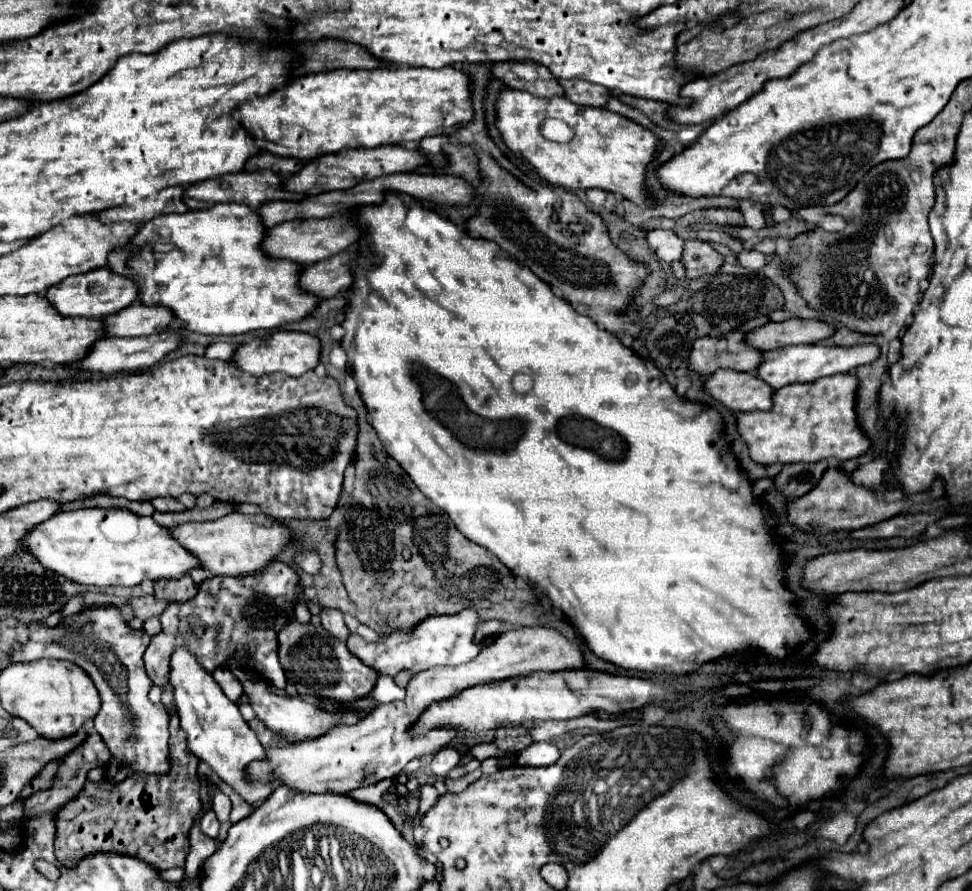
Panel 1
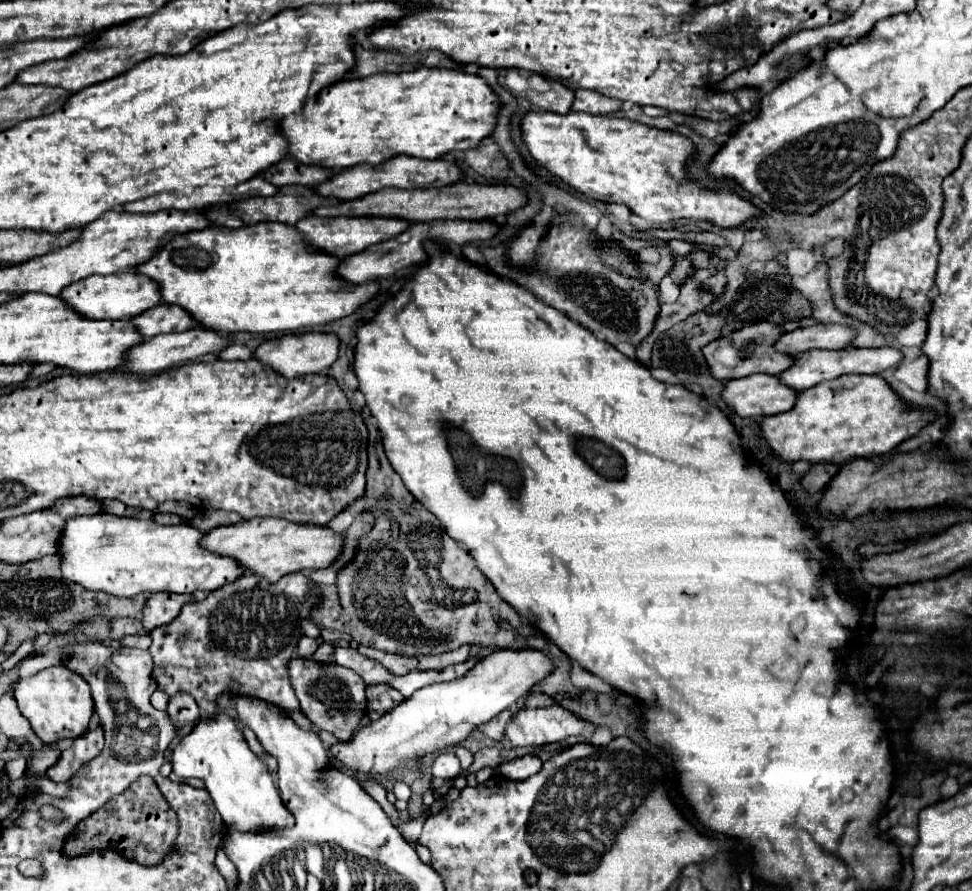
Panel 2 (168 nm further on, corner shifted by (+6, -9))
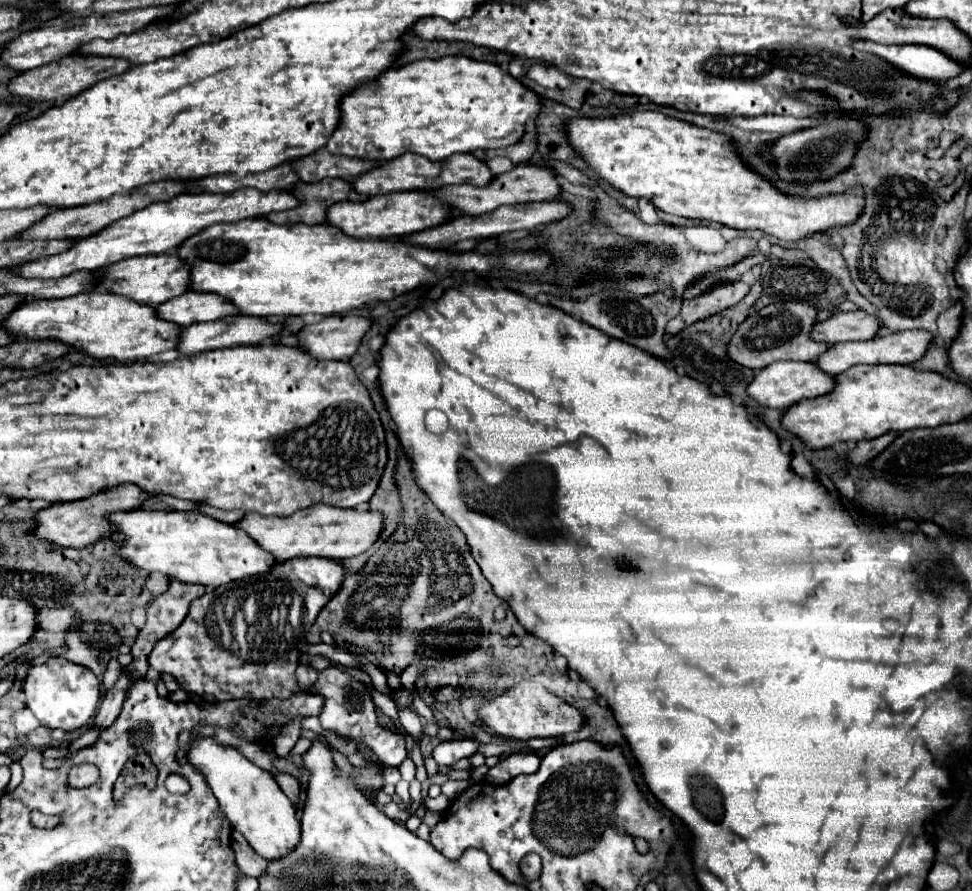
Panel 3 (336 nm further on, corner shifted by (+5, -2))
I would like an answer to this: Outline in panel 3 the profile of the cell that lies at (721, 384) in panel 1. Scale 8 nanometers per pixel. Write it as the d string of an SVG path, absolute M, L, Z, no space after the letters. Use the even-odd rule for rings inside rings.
M775 362L767 368L761 368L755 374L755 380L747 386L749 398L759 402L765 408L789 408L805 398L815 398L833 390L833 376L821 372L813 362Z

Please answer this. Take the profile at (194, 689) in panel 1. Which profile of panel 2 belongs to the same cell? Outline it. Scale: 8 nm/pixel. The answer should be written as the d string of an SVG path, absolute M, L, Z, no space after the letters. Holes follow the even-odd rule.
M218 711L214 721L202 719L194 731L180 739L174 749L174 773L182 779L198 777L204 781L218 813L230 829L240 833L282 831L294 825L292 813L280 799L278 789L266 769L266 765L250 751L238 723L224 711Z

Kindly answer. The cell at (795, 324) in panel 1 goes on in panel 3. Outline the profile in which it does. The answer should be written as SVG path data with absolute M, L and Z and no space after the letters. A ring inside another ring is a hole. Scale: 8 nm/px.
M863 310L855 312L839 312L823 322L817 322L811 330L811 338L819 338L817 342L827 342L827 338L833 336L833 342L847 342L847 340L871 340L875 332L879 330L879 322L865 314ZM823 338L823 340L821 340Z

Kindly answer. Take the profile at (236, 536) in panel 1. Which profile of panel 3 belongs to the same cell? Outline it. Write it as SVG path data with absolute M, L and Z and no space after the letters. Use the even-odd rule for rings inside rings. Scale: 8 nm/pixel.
M315 504L311 508L303 508L287 518L277 516L259 516L257 512L245 514L237 524L239 530L249 534L259 546L263 546L275 562L285 562L291 558L329 558L329 560L345 560L365 552L381 534L383 518L377 512L357 512L333 508L327 504Z

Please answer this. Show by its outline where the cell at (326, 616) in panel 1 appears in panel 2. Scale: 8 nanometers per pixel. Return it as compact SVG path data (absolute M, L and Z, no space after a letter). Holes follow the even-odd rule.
M322 643L318 647L318 651L312 655L312 659L318 661L318 663L330 663L332 655L334 655L334 645L332 643Z

